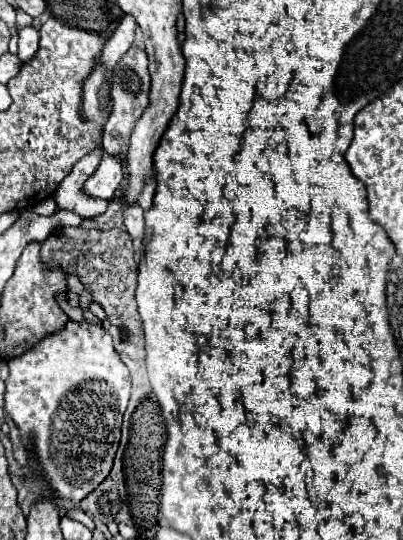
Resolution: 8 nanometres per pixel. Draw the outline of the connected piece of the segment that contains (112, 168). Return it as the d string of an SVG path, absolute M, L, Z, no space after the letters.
M104 153L98 169L84 183L86 193L110 201L110 199L114 199L114 193L120 187L122 175L124 173L122 173L122 159L120 159L120 155L108 155L108 153Z

